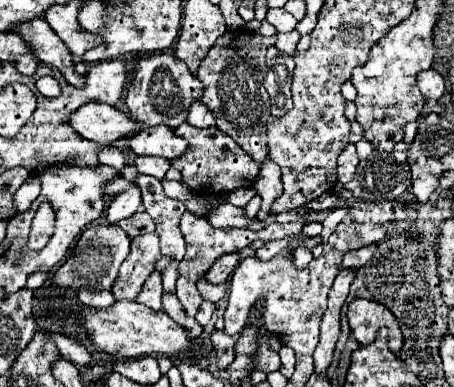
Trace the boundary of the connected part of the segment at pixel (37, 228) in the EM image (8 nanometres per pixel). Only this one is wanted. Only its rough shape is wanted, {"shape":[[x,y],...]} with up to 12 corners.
{"shape":[[41,205],[29,235],[31,249],[43,249],[53,233],[51,205]]}

